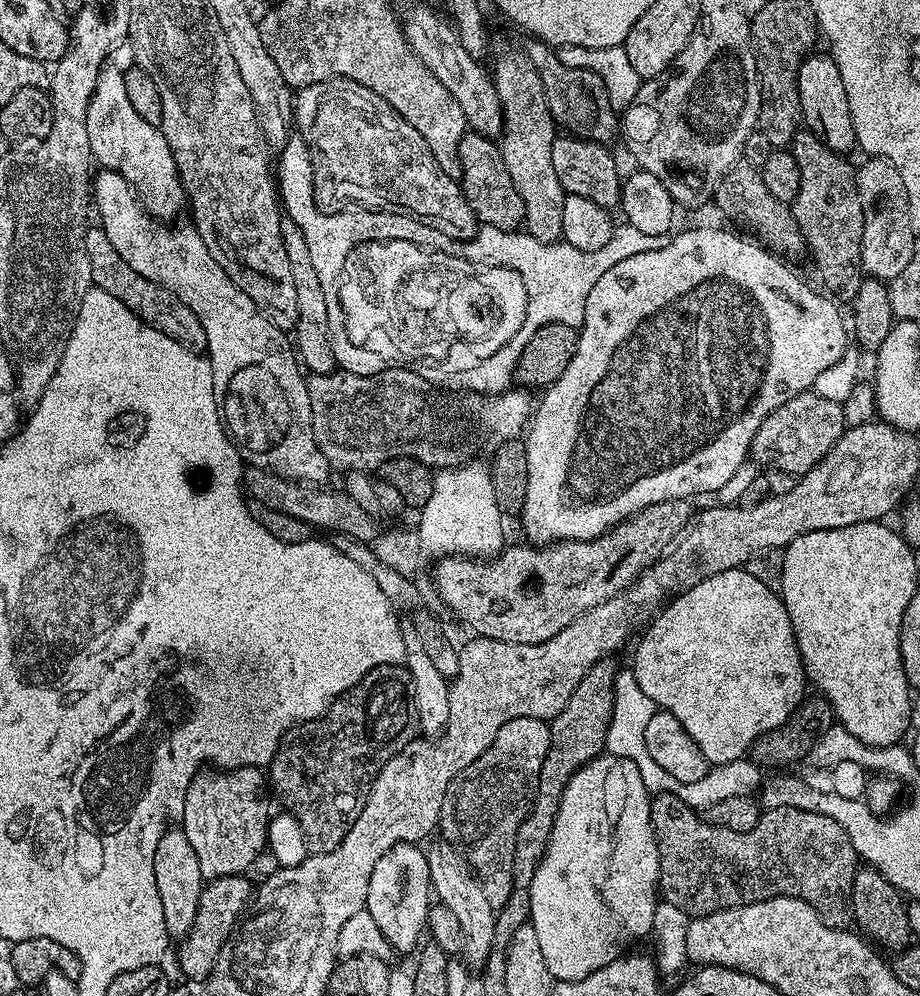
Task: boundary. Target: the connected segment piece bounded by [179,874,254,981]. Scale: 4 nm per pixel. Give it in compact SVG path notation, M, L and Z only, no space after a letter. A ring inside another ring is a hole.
M244 874L223 876L205 883L204 889L200 892L198 914L194 914L194 926L188 931L187 936L179 941L180 972L184 980L205 980L210 970L214 970L214 962L222 946L236 929L254 895L254 884L251 884L248 878Z

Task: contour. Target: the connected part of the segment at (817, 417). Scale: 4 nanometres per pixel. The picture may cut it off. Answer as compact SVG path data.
M800 392L790 398L778 410L774 410L758 426L752 439L751 459L761 469L785 472L794 477L801 477L818 462L838 442L846 425L839 400L822 398L817 392Z

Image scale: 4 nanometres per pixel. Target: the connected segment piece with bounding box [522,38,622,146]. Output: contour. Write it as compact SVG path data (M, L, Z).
M535 38L527 41L522 51L534 62L538 74L542 78L542 86L546 94L546 102L550 106L552 119L565 133L580 137L581 140L592 140L596 144L611 145L611 140L618 136L622 120L617 109L610 106L610 98L606 94L606 86L598 74L581 68L571 68L560 60L559 55L543 40Z

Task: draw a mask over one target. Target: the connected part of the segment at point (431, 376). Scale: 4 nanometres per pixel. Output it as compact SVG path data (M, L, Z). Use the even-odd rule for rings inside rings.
M624 222L621 223L621 228L620 225L613 227L612 237L610 242L606 242L606 246L587 252L577 248L538 242L538 238L528 235L524 230L507 232L487 226L477 227L473 240L455 240L456 250L448 248L445 254L467 261L470 265L480 266L492 276L497 275L498 271L503 272L500 274L510 274L512 268L520 268L520 272L524 270L526 280L518 284L516 288L516 294L524 294L524 300L516 304L515 313L511 317L515 324L526 324L526 326L522 334L518 336L516 348L504 348L504 352L500 352L498 358L494 360L478 360L476 368L468 368L469 357L464 355L462 357L448 356L445 360L432 360L431 363L427 359L420 358L415 361L415 371L419 372L422 378L431 380L436 387L443 388L452 394L458 392L495 394L509 391L514 380L520 351L524 349L526 342L530 342L530 338L534 338L539 328L547 324L569 324L571 328L579 329L584 322L586 298L590 298L590 290L594 290L594 282L598 282L598 278L602 278L606 270L618 266L622 258L634 258L634 254L642 254L646 250L658 250L666 246L668 241L668 236L646 234Z

